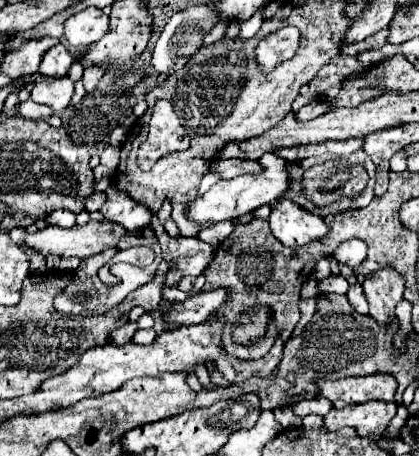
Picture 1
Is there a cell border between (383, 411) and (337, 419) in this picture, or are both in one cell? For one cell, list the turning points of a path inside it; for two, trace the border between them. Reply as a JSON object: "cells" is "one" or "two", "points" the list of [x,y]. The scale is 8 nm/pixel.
{"cells":"one","points":[[362,422]]}

